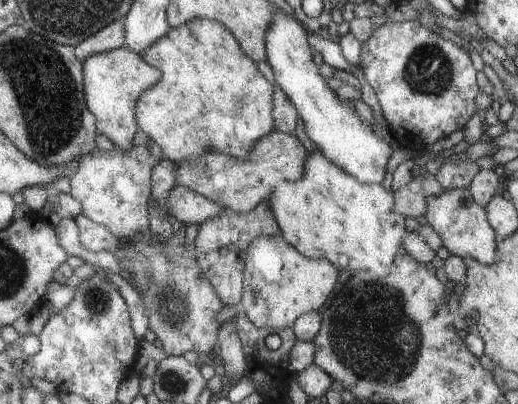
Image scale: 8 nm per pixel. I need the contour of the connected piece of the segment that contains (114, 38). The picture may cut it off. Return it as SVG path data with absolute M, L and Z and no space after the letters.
M124 18L113 20L110 24L103 26L102 30L87 36L82 42L79 42L74 48L77 59L86 58L86 55L109 51L116 47L122 47L125 44L124 36Z

